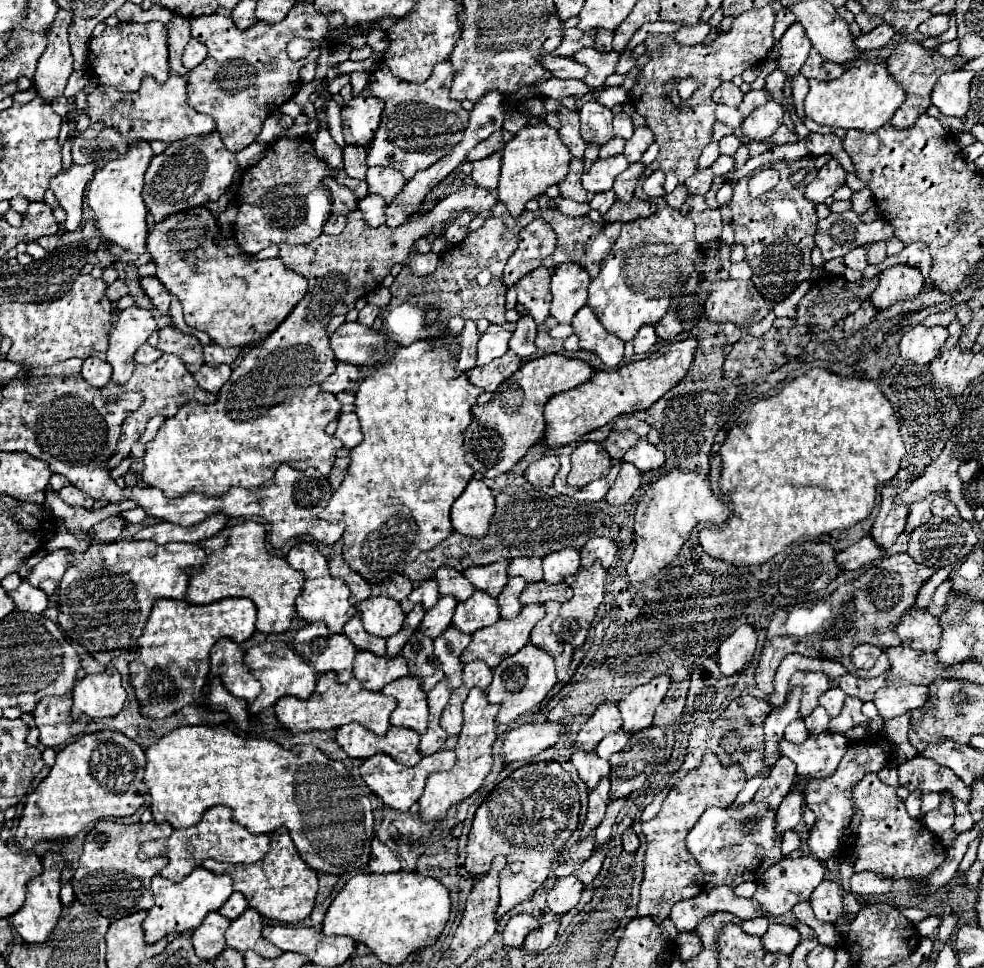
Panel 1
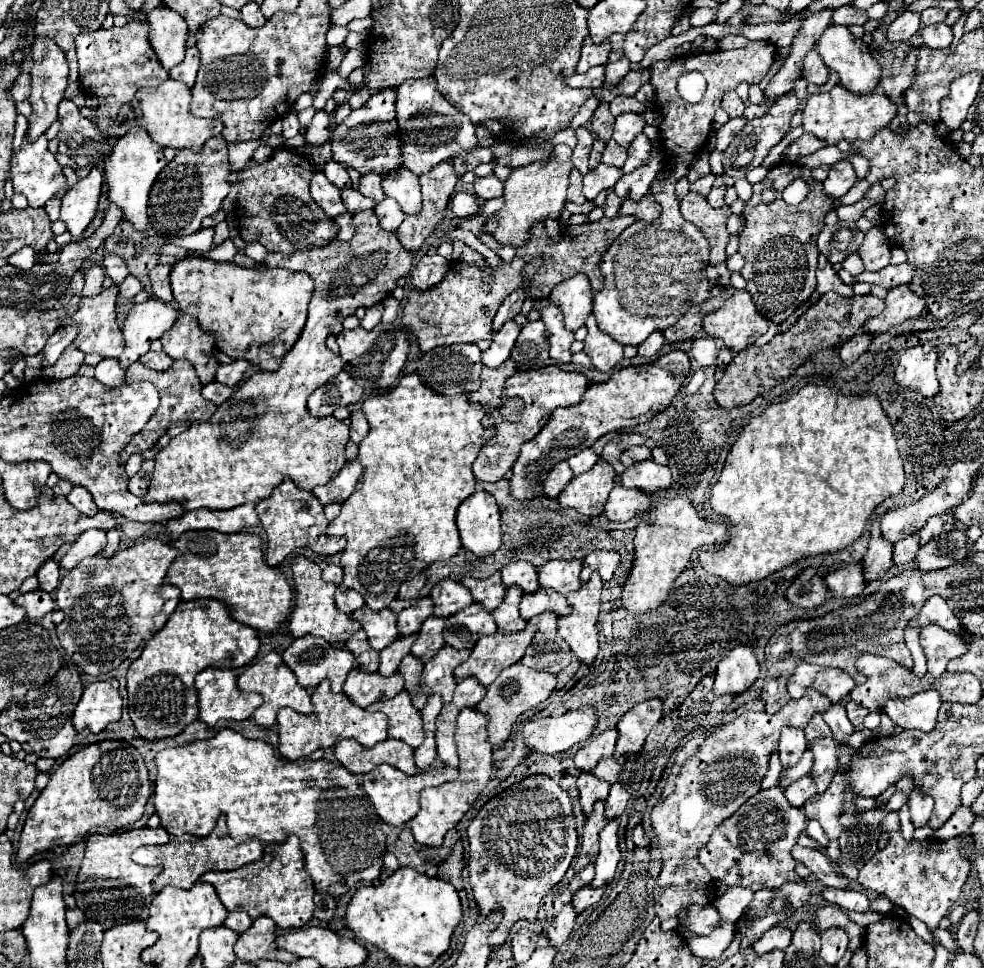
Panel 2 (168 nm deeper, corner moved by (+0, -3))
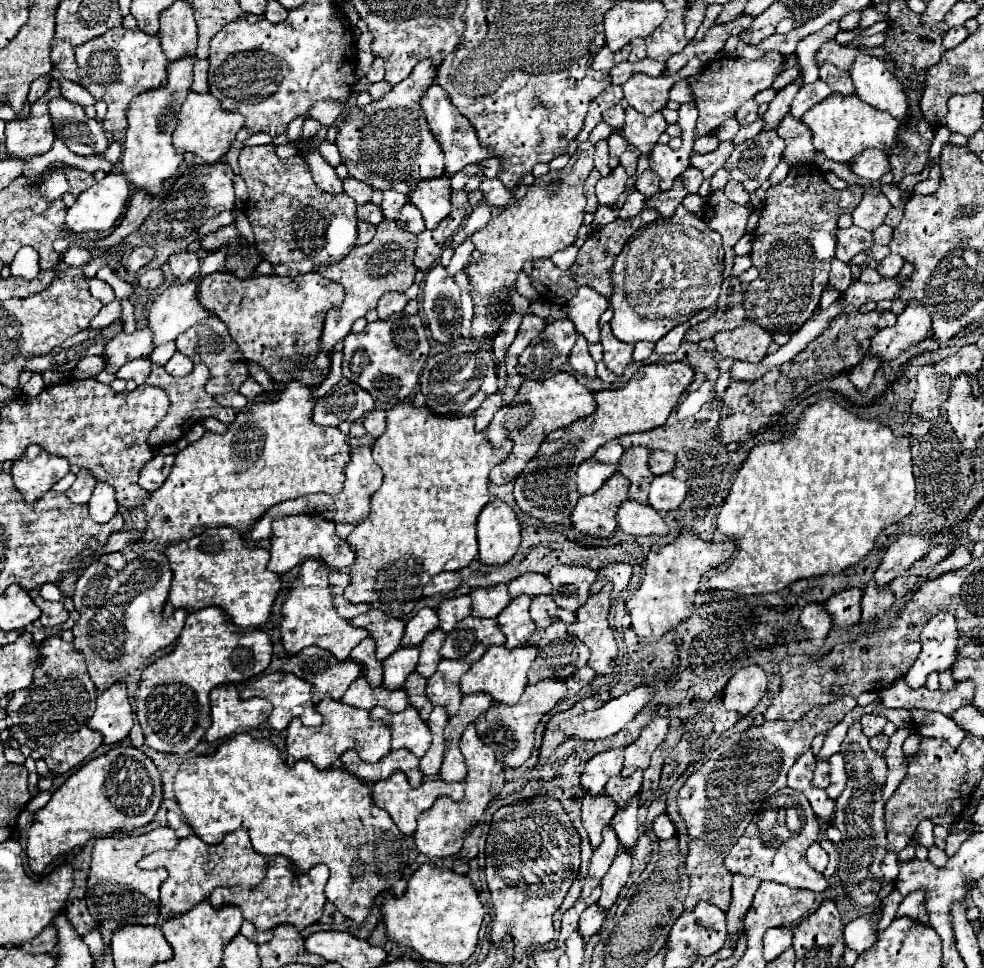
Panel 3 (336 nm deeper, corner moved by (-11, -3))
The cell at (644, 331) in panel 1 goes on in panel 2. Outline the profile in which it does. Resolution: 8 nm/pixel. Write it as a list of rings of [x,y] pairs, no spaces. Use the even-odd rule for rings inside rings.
[[[653,331],[653,335],[649,335],[649,339],[645,339],[645,343],[639,345],[639,355],[641,357],[653,357],[659,353],[659,349],[663,347],[665,337],[661,331]]]

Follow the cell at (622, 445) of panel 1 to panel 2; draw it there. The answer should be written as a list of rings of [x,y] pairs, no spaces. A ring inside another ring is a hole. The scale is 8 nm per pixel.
[[[641,445],[641,447],[631,447],[631,449],[627,449],[627,451],[621,455],[621,463],[623,463],[625,467],[631,467],[633,463],[641,463],[641,461],[645,461],[645,459],[651,459],[651,449],[645,447],[645,445]]]

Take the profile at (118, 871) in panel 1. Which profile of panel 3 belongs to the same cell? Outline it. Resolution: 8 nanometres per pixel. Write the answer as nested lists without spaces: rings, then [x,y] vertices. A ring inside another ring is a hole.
[[[156,827],[150,833],[138,837],[102,837],[96,839],[92,851],[92,865],[88,875],[86,903],[94,921],[110,931],[124,925],[156,925],[160,917],[160,885],[168,877],[166,869],[146,871],[136,863],[158,849],[174,849],[178,837],[172,827]]]

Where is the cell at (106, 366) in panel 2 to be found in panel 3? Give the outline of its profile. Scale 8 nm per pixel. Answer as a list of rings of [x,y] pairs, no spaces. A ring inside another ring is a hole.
[[[144,357],[144,359],[136,359],[136,361],[128,361],[126,365],[122,365],[116,373],[118,379],[132,379],[136,385],[142,385],[148,377],[148,371],[150,371],[150,359]]]

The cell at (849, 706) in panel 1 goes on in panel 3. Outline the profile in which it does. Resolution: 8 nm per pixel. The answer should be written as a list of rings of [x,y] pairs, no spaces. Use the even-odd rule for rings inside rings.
[[[862,715],[860,723],[862,723],[864,735],[866,735],[866,737],[874,737],[874,735],[878,735],[878,733],[884,729],[884,725],[886,725],[888,721],[886,721],[882,715]]]

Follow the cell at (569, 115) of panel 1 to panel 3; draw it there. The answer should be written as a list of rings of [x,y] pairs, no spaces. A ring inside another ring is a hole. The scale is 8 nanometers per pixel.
[[[598,141],[598,143],[596,143],[594,167],[600,171],[602,177],[606,177],[606,175],[610,173],[610,167],[608,167],[608,145],[606,145],[606,141]]]

